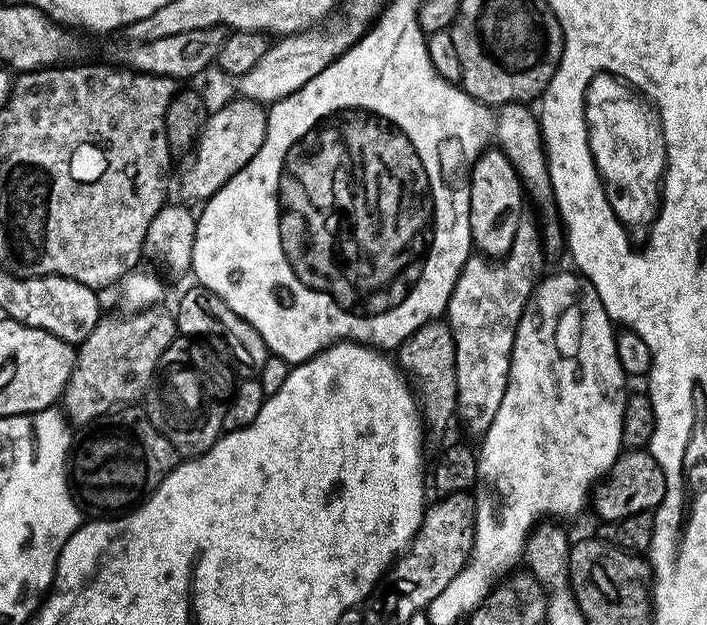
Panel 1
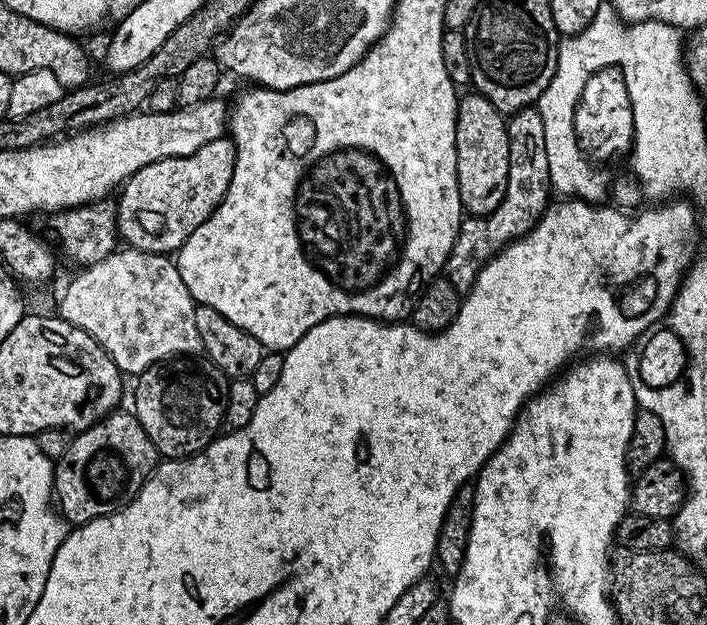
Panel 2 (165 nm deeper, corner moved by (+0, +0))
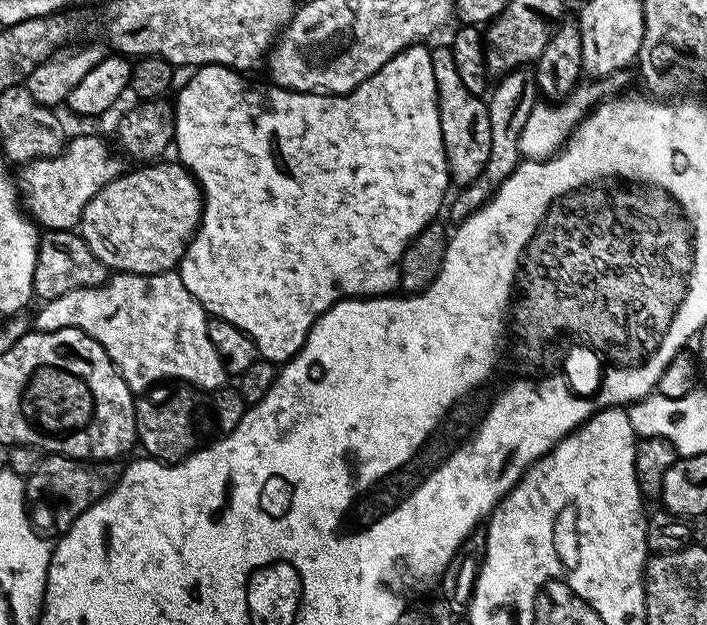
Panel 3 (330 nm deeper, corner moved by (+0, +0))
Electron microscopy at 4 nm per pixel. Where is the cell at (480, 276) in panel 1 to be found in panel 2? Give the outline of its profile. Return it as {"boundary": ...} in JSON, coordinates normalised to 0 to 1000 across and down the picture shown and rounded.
{"boundary":[[[762,171],[740,173],[723,181],[716,197],[721,227],[721,278],[716,291],[716,310],[693,342],[652,350],[642,394],[634,408],[631,445],[652,470],[661,469],[668,459],[687,418],[734,378],[744,376],[764,354],[765,342],[778,325],[778,259],[772,259],[772,208],[767,208]]]}

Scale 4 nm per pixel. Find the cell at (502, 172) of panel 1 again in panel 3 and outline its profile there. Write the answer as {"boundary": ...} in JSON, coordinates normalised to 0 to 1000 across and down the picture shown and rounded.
{"boundary":[[[638,75],[610,78],[614,106],[614,131],[620,157],[620,189],[625,202],[625,227],[634,261],[634,280],[638,293],[655,298],[670,291],[682,272],[687,272],[687,258],[693,253],[693,182],[690,168],[680,155],[665,150],[653,133],[642,101]]]}

